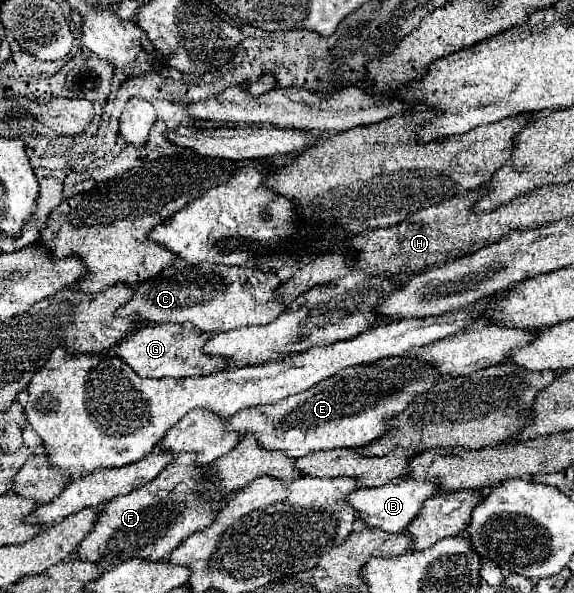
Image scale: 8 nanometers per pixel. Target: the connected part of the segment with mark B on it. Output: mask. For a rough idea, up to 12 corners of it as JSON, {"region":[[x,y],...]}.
{"region":[[412,477],[356,489],[348,503],[368,527],[402,533],[436,481]]}

